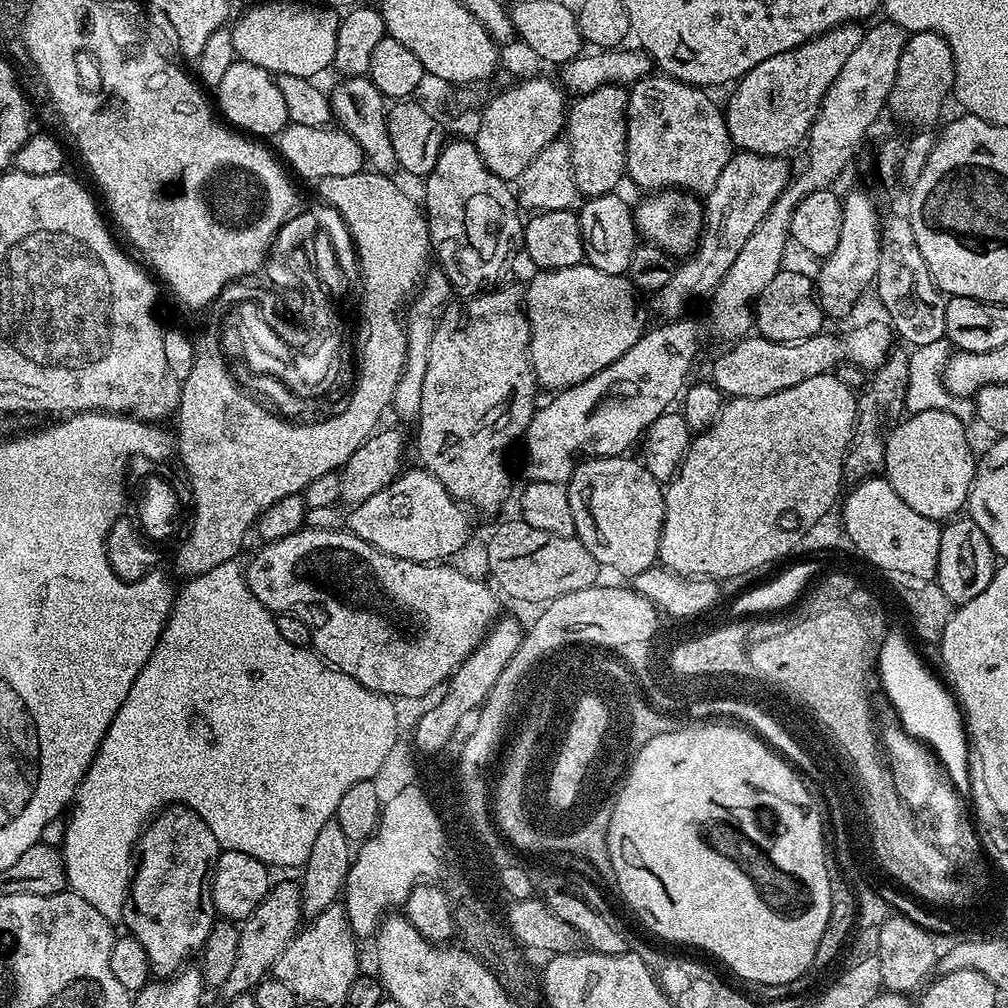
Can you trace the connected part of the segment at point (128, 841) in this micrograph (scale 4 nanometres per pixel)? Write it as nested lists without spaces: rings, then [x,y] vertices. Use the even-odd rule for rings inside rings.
[[[239,559],[222,562],[214,566],[214,570],[206,570],[206,574],[191,577],[185,583],[188,585],[181,592],[179,589],[175,593],[172,612],[164,624],[158,646],[150,654],[146,666],[142,666],[138,678],[134,678],[134,686],[130,686],[126,702],[122,702],[118,714],[114,714],[114,722],[110,722],[110,730],[102,738],[100,749],[86,770],[76,791],[76,799],[67,813],[62,855],[68,888],[86,898],[86,902],[90,902],[90,906],[94,906],[94,910],[98,910],[98,914],[107,920],[116,922],[124,915],[124,898],[128,894],[130,877],[134,871],[134,847],[149,819],[157,812],[169,806],[187,806],[198,813],[206,826],[210,826],[210,834],[214,834],[221,849],[250,854],[258,858],[258,862],[273,869],[300,870],[306,858],[310,858],[310,850],[322,826],[326,826],[326,822],[335,817],[346,790],[356,782],[373,779],[393,744],[393,701],[362,686],[350,678],[350,674],[342,674],[315,651],[286,642],[278,632],[276,616],[266,606],[262,606],[258,598],[254,598],[250,586],[244,580],[245,565],[240,563]]]

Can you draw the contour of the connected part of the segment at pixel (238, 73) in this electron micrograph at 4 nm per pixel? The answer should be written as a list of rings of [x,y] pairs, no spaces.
[[[239,58],[235,60],[227,68],[222,80],[214,86],[214,92],[218,112],[220,107],[219,115],[241,133],[251,134],[256,138],[275,138],[290,123],[282,90],[278,90],[276,85],[276,76],[262,66],[254,66],[254,62],[246,62]]]

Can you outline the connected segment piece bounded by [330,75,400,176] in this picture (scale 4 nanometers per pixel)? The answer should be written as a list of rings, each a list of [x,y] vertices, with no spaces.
[[[367,75],[349,76],[337,81],[337,84],[330,88],[333,117],[338,121],[339,127],[348,132],[354,138],[354,142],[358,142],[358,146],[364,152],[367,167],[383,176],[392,176],[400,168],[400,163],[390,142],[386,98]]]

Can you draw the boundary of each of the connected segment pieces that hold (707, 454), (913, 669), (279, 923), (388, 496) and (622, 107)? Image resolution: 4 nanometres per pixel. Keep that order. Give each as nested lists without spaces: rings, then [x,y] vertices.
[[[835,374],[807,378],[804,382],[779,390],[778,393],[767,394],[766,397],[735,397],[729,399],[718,418],[705,432],[699,433],[688,446],[688,452],[680,464],[675,476],[667,481],[664,488],[664,525],[660,539],[659,563],[679,576],[689,578],[707,578],[717,582],[725,582],[731,576],[744,576],[755,568],[772,564],[783,556],[788,556],[803,541],[804,536],[811,533],[816,523],[832,508],[832,503],[841,495],[840,484],[844,479],[844,456],[848,453],[848,443],[858,419],[856,414],[857,393],[843,384]]]
[[[905,633],[884,639],[879,656],[880,688],[896,708],[900,727],[905,728],[915,740],[927,744],[936,753],[944,772],[956,787],[957,792],[966,796],[972,788],[970,778],[972,758],[970,740],[966,735],[966,725],[962,719],[961,709],[953,693],[942,683],[941,677],[939,675],[936,677],[924,665],[923,658],[912,649],[912,644],[908,640],[909,637]]]
[[[295,879],[284,880],[281,884],[273,883],[262,898],[262,902],[258,902],[258,906],[254,906],[252,913],[239,925],[238,956],[234,958],[233,969],[222,985],[225,997],[251,993],[257,982],[271,973],[272,964],[278,958],[278,954],[286,950],[301,922],[299,883]]]
[[[416,466],[413,472],[405,471],[403,474],[396,477],[391,484],[388,484],[382,490],[378,490],[378,494],[373,494],[370,498],[366,498],[366,502],[349,507],[348,511],[348,524],[346,524],[347,531],[353,532],[358,538],[362,538],[362,542],[371,544],[372,547],[385,552],[391,556],[397,556],[403,560],[413,560],[419,564],[431,564],[433,562],[444,562],[452,556],[455,552],[460,552],[464,548],[464,543],[468,540],[468,516],[465,505],[461,504],[459,500],[455,500],[453,496],[446,490],[446,486],[442,486],[442,482],[438,482],[438,478],[433,476],[431,472],[425,470],[423,467]]]
[[[603,84],[585,96],[576,96],[566,112],[566,139],[572,147],[572,165],[577,193],[581,197],[605,196],[607,192],[619,189],[620,179],[626,176],[628,159],[626,158],[626,130],[628,129],[628,93],[627,87],[618,84]]]

